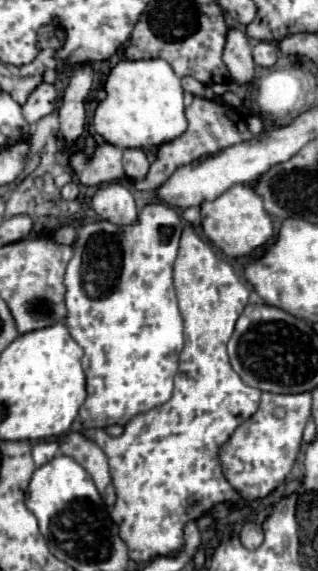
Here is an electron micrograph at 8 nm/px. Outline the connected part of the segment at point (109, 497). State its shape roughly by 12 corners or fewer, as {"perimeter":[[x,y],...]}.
{"perimeter":[[82,432],[60,436],[62,454],[78,460],[110,508],[116,500],[102,448]]}

